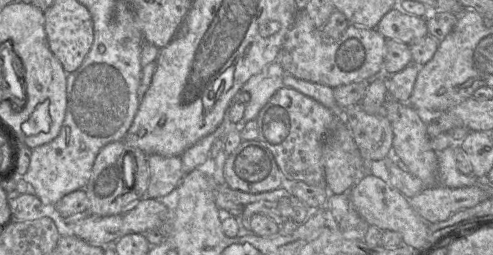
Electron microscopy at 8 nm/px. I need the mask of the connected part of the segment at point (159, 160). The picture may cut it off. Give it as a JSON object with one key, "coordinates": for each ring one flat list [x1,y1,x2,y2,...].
{"coordinates":[[148,155,149,184,146,197,157,199,175,190,183,179,181,156]]}

